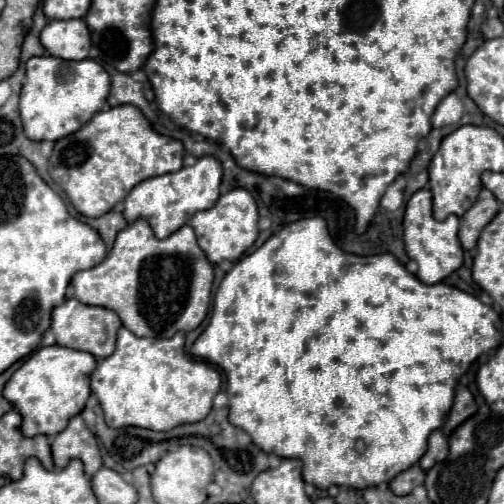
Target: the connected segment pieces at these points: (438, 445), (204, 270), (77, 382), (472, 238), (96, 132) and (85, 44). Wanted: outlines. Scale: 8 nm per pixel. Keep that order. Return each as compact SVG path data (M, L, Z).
M434 430L434 434L430 434L430 442L428 442L428 452L420 458L420 466L424 470L430 470L430 466L442 462L448 456L448 438L442 434L442 430Z
M136 220L118 232L114 248L110 250L104 262L100 262L94 268L76 272L72 276L72 288L74 288L74 298L78 298L80 302L86 302L90 306L106 306L114 310L120 316L120 320L124 318L124 326L136 336L172 338L180 330L184 332L194 330L206 318L212 280L214 280L214 266L202 254L202 248L196 242L192 226L186 224L180 230L176 230L172 236L160 240L154 236L146 220Z
M58 344L36 350L4 386L4 398L22 414L22 432L26 436L60 434L68 426L68 420L82 412L90 396L90 374L94 368L96 358L82 350Z
M482 188L476 204L460 218L462 226L460 226L458 238L464 250L472 250L476 246L482 228L496 216L498 210L500 210L500 202L494 198L490 190Z
M124 104L124 106L114 106L110 110L102 110L102 112L94 114L94 118L86 126L82 126L80 130L76 130L74 134L70 134L66 138L60 138L50 156L50 176L56 182L56 186L60 186L66 192L66 196L70 198L76 212L80 212L82 216L88 216L88 218L98 218L98 216L110 212L116 202L124 200L126 194L138 182L158 176L158 174L168 174L168 172L180 170L182 160L184 160L184 146L180 140L158 134L152 128L152 124L146 120L146 116L142 114L140 108Z
M82 18L50 20L40 34L42 46L56 58L82 60L90 50L90 30Z

